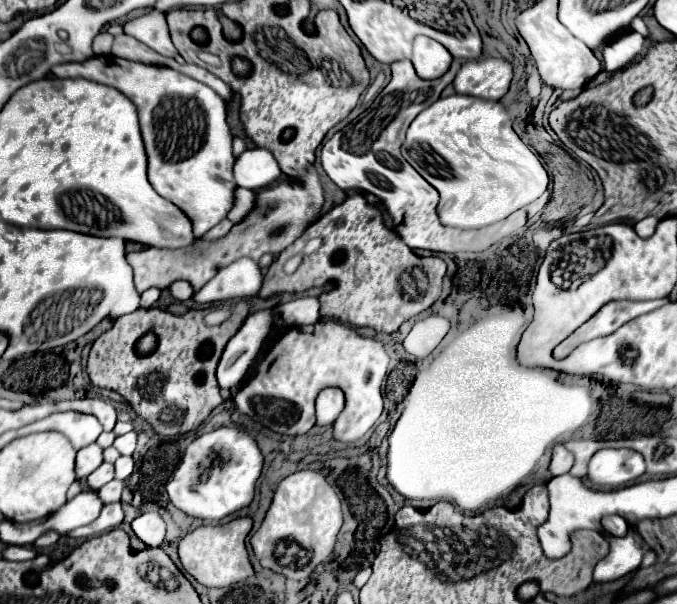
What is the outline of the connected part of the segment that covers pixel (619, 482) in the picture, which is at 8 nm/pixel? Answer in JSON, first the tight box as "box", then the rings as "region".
{"box":[588,448,644,488],"region":[[[630,448],[598,450],[588,462],[588,478],[602,488],[620,488],[642,476],[644,458]]]}

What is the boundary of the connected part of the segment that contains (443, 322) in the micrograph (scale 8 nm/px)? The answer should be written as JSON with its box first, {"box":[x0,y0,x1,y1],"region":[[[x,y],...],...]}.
{"box":[402,314,450,358],"region":[[[436,314],[426,316],[414,324],[410,334],[404,338],[402,346],[408,354],[416,358],[426,358],[442,342],[448,328],[450,328],[450,322],[446,318]]]}

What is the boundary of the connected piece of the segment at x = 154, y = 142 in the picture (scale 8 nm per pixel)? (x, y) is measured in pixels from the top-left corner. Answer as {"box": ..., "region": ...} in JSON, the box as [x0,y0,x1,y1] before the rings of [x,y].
{"box":[52,56,234,236],"region":[[[94,56],[86,62],[68,62],[56,64],[52,68],[58,78],[86,78],[92,82],[100,82],[120,90],[130,102],[134,102],[138,110],[142,140],[148,154],[148,180],[156,188],[160,196],[180,206],[194,224],[194,236],[204,236],[210,228],[214,228],[222,218],[226,218],[228,210],[234,202],[234,154],[232,154],[232,134],[226,124],[226,102],[206,84],[192,80],[186,74],[180,74],[166,66],[140,64],[116,56]]]}

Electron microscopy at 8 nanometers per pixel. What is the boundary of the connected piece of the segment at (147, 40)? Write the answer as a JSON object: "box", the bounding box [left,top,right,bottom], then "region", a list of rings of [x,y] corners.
{"box":[122,10,178,58],"region":[[[152,10],[146,16],[140,16],[140,18],[134,18],[130,22],[124,22],[122,28],[124,28],[124,32],[128,36],[134,36],[136,40],[140,40],[146,46],[150,46],[152,50],[156,50],[158,54],[168,56],[168,58],[178,56],[178,52],[176,52],[176,48],[174,48],[174,44],[170,40],[166,18],[164,18],[162,12]]]}

